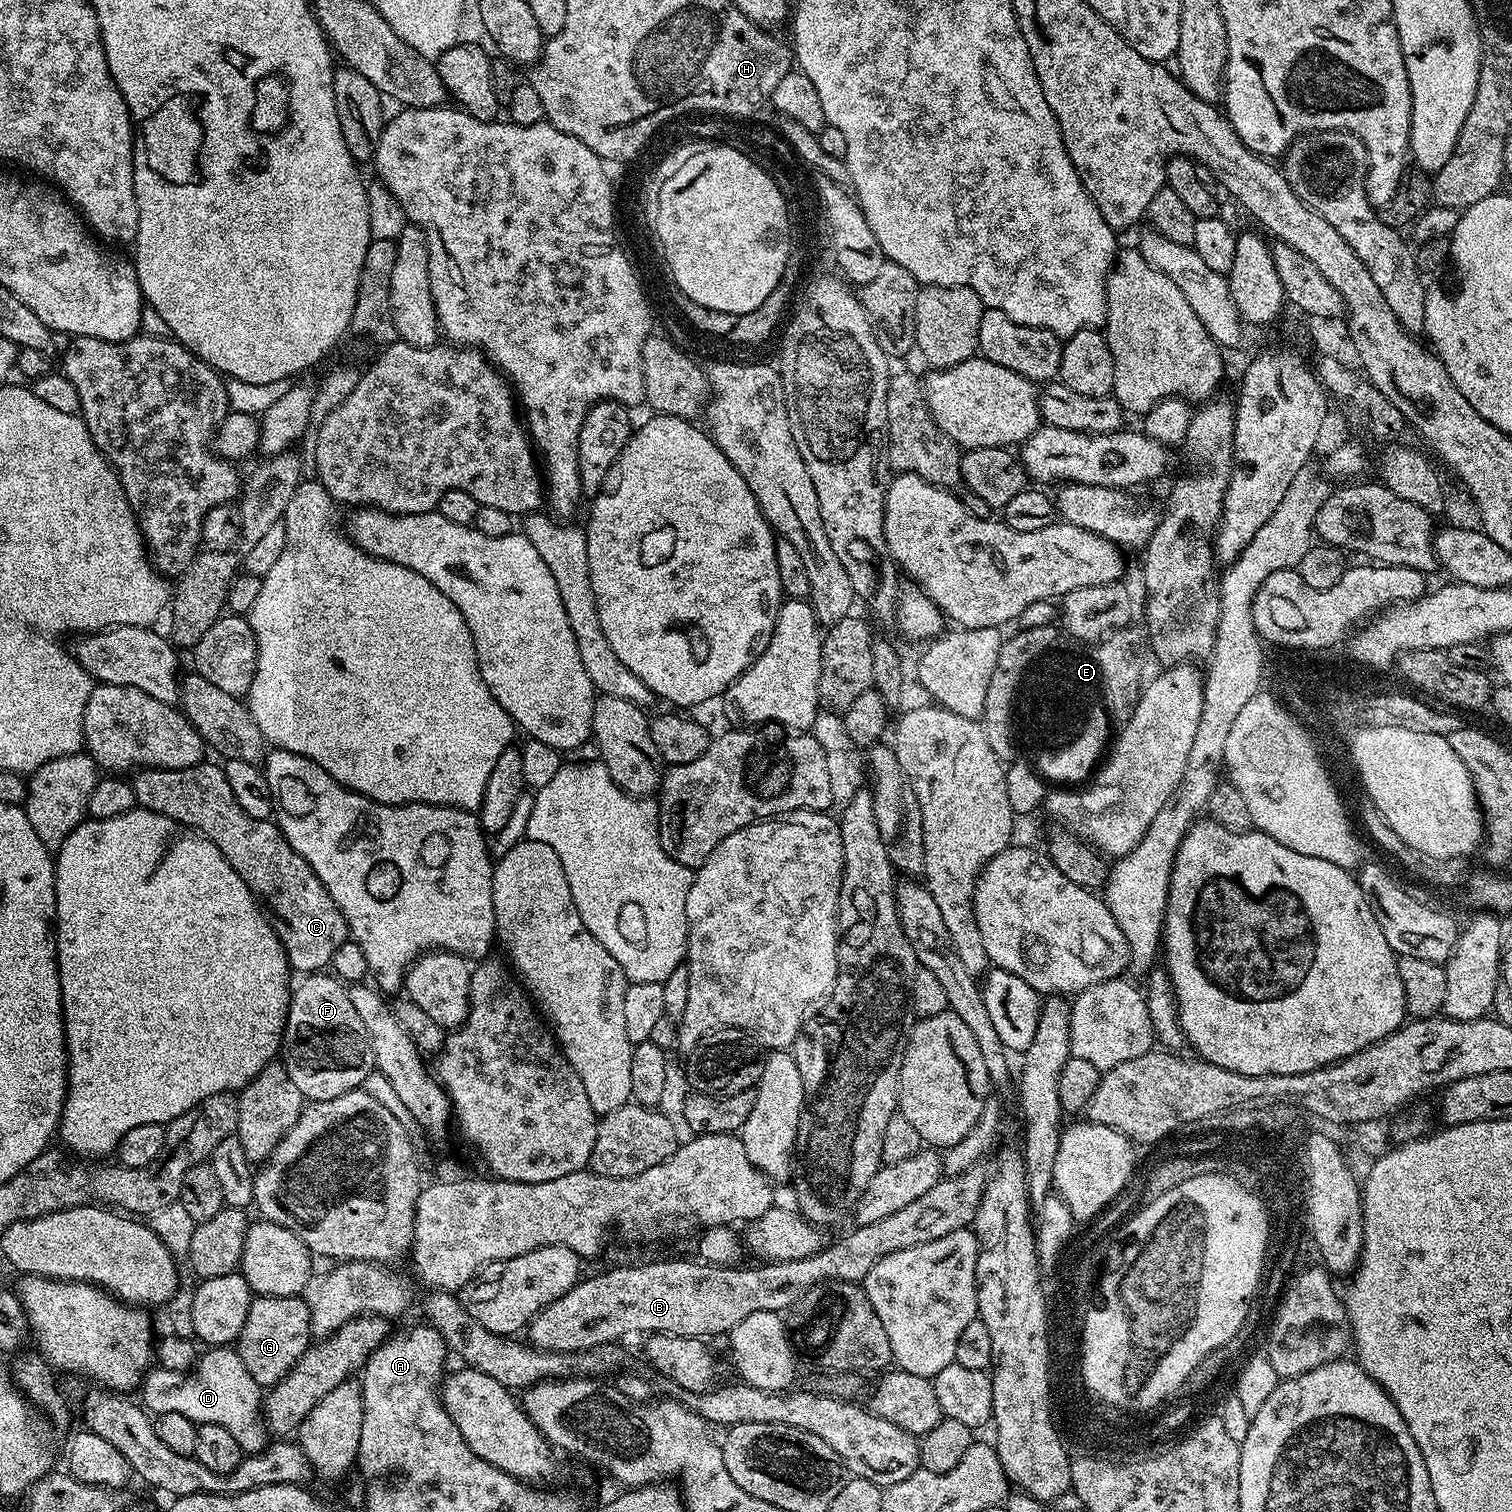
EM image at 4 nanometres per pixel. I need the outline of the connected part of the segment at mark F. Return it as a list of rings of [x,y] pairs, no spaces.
[[[308,974],[301,980],[304,981],[295,985],[282,1037],[284,1069],[290,1074],[294,1086],[302,1090],[304,1099],[308,1102],[329,1100],[338,1098],[338,1094],[355,1092],[368,1075],[373,1075],[374,1061],[366,1026],[362,1026],[362,1018],[358,1018],[358,1013],[354,1011],[348,988],[331,974]]]

